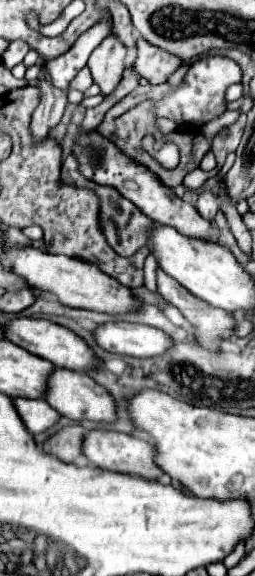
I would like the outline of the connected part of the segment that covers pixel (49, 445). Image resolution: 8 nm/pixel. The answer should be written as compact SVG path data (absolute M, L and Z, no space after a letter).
M66 426L44 442L44 452L60 458L62 462L74 462L82 454L84 428L82 426Z

